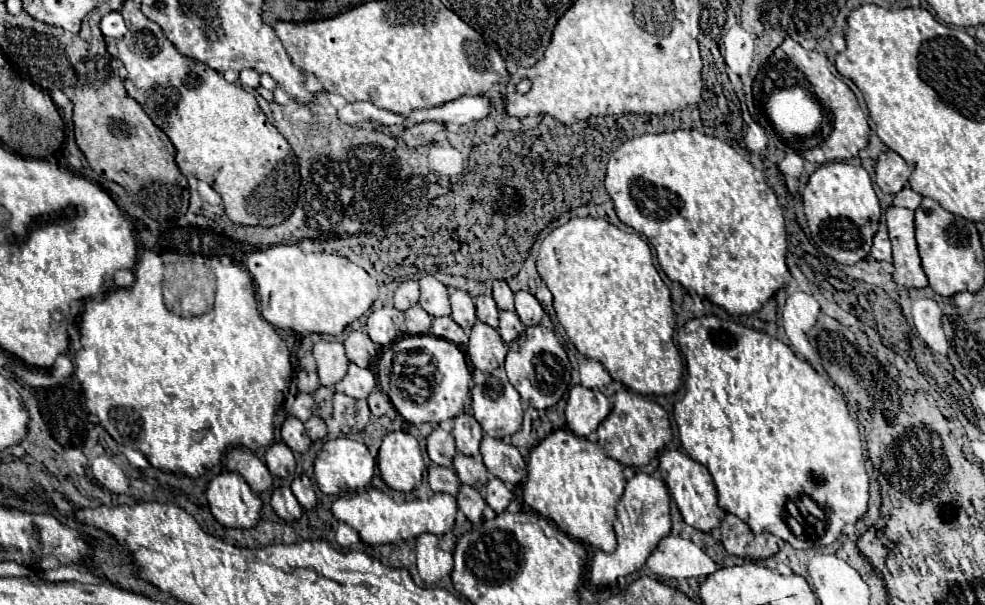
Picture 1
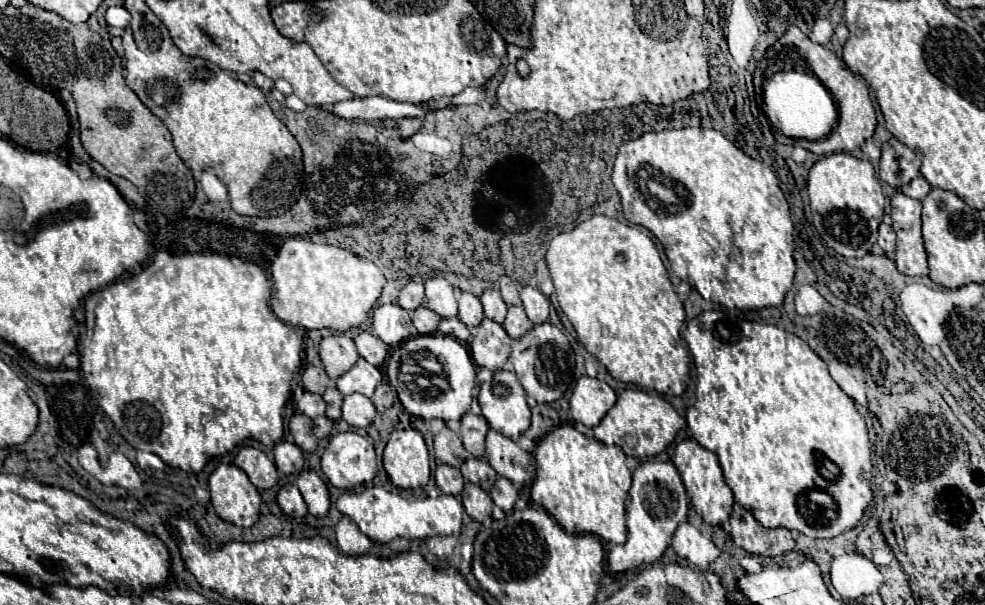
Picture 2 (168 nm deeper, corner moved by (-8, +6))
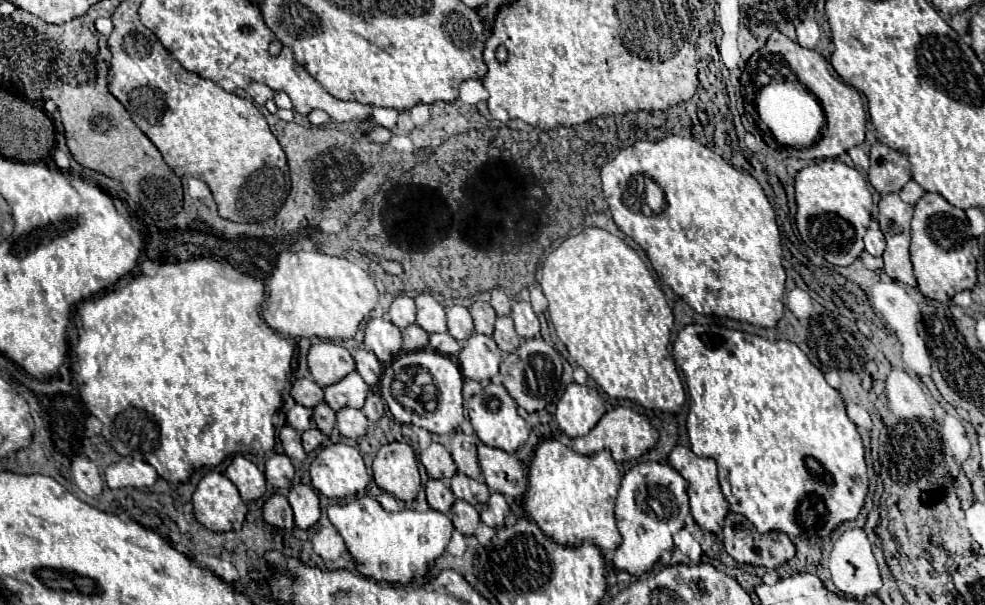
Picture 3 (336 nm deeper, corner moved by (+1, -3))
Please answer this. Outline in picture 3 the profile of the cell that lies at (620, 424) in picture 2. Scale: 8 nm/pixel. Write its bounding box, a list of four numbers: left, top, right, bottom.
[571,406,659,462]

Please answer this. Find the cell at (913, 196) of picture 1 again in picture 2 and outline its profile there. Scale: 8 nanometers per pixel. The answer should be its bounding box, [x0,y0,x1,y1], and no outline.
[902,175,932,199]

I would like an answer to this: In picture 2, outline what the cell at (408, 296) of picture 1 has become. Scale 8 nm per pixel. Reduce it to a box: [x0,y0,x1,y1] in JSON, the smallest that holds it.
[398,283,424,311]

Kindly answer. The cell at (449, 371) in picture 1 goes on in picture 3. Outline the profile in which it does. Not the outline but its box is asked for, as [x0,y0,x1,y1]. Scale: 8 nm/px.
[381,350,463,434]

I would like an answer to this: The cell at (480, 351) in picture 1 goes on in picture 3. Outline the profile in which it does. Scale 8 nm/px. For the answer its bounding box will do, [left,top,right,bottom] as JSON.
[459,334,501,384]

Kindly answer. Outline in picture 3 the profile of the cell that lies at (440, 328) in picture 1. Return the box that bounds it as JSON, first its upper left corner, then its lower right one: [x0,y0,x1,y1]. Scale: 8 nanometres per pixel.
[429,332,461,356]

